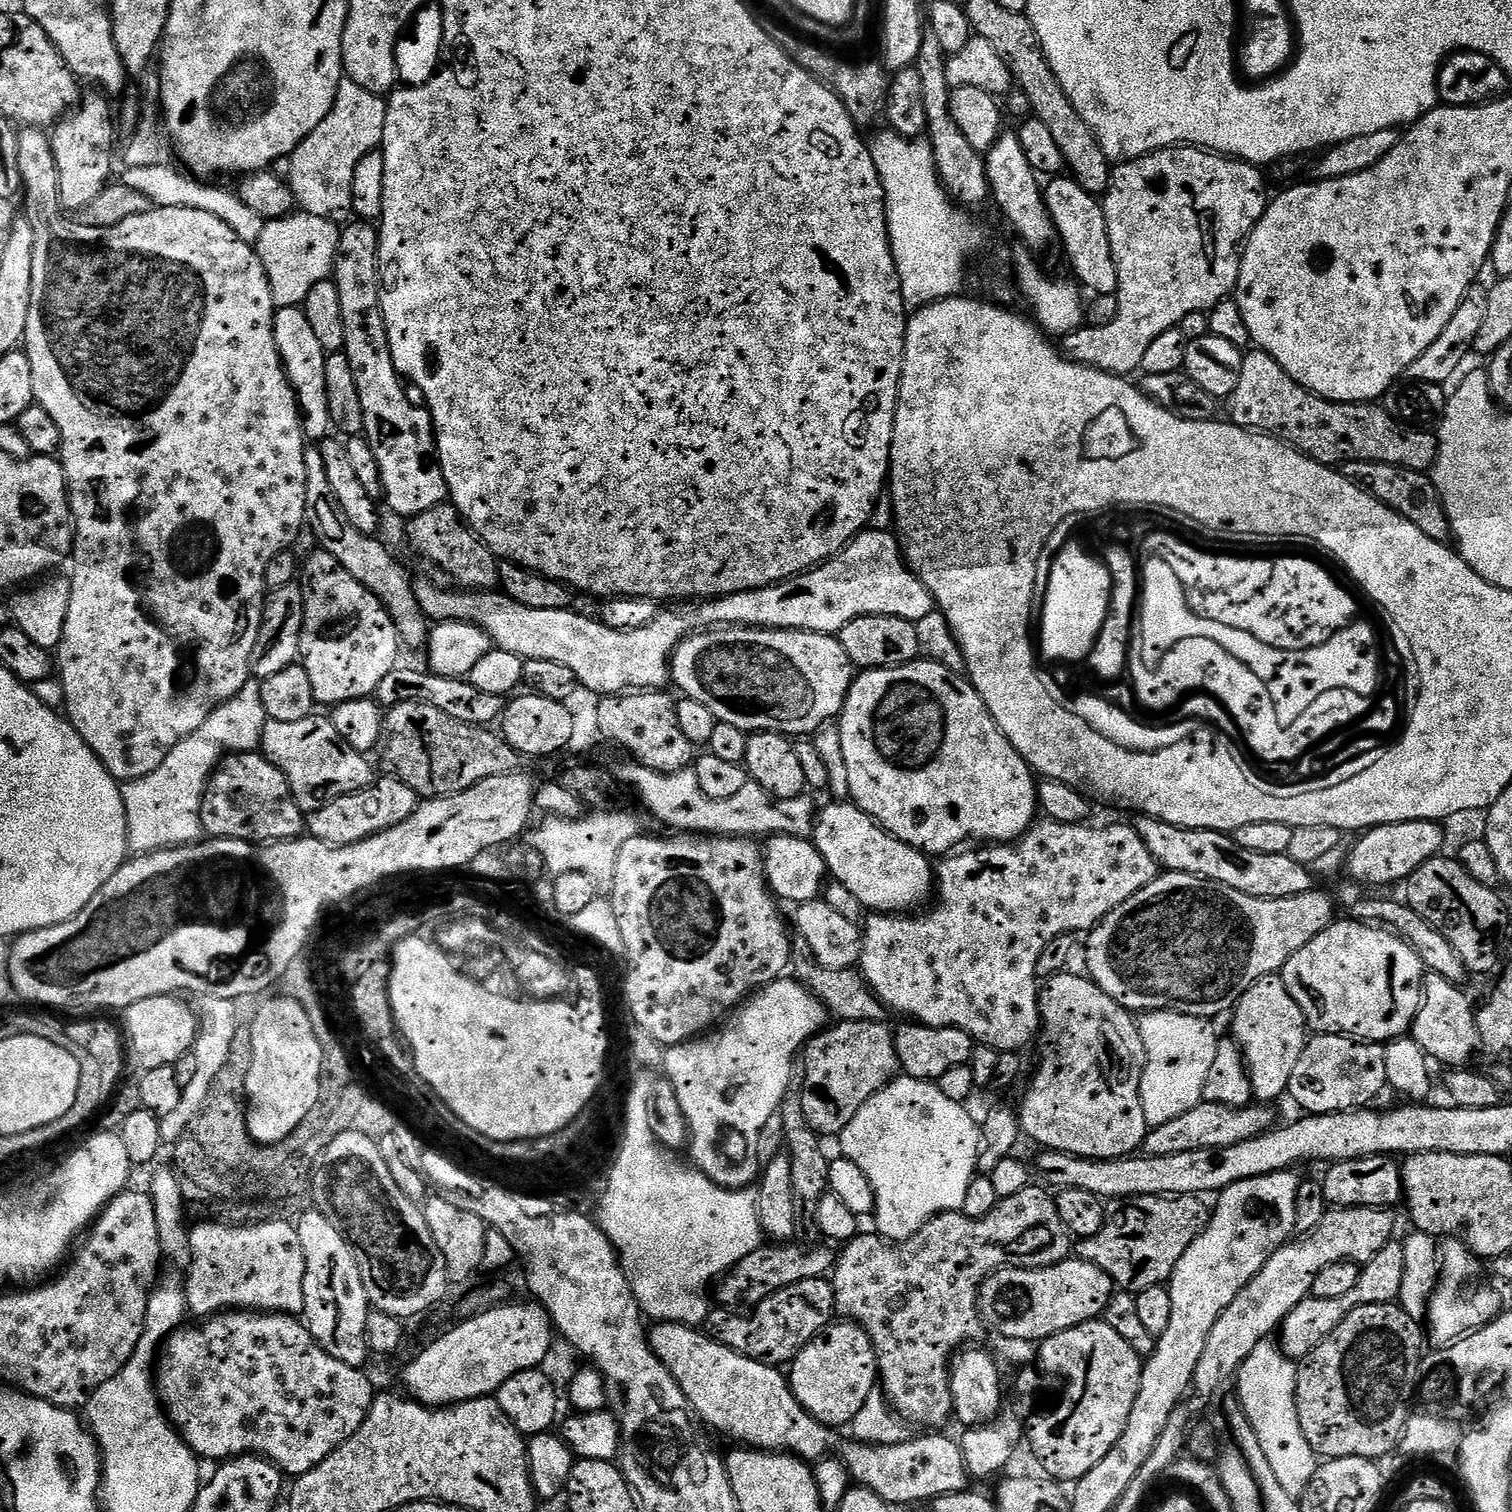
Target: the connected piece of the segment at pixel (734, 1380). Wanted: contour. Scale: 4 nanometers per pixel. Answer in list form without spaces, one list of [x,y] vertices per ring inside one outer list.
[[[660,1322],[653,1328],[656,1329],[648,1332],[648,1343],[652,1345],[654,1354],[666,1366],[666,1370],[674,1374],[674,1382],[678,1382],[678,1386],[686,1394],[689,1409],[701,1421],[704,1419],[710,1427],[733,1436],[734,1439],[740,1440],[736,1442],[752,1450],[783,1452],[805,1462],[823,1460],[831,1453],[828,1451],[835,1446],[837,1433],[824,1424],[819,1424],[805,1410],[802,1402],[794,1398],[792,1385],[779,1367],[754,1362],[754,1358],[746,1358],[730,1350],[730,1346],[719,1344],[711,1335],[703,1331],[700,1333],[700,1330],[686,1324]]]

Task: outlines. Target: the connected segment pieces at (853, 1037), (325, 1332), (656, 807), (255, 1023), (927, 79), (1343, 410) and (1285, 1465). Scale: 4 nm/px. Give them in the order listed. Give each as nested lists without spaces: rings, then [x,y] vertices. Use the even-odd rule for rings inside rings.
[[[841,1020],[817,1032],[808,1041],[802,1055],[806,1062],[806,1084],[802,1107],[806,1122],[821,1137],[839,1137],[840,1133],[900,1072],[896,1037],[887,1023]]]
[[[309,1210],[301,1220],[295,1221],[298,1230],[298,1239],[302,1242],[302,1254],[306,1260],[306,1274],[304,1275],[304,1310],[302,1313],[303,1323],[330,1354],[330,1358],[338,1358],[338,1362],[346,1362],[346,1366],[351,1368],[363,1369],[364,1363],[370,1357],[368,1339],[366,1338],[366,1318],[370,1311],[366,1286],[362,1286],[362,1274],[358,1274],[357,1253],[354,1251],[348,1239],[343,1236],[322,1213],[315,1210]]]
[[[627,762],[618,772],[618,780],[628,784],[640,796],[653,818],[676,832],[718,836],[742,836],[745,838],[766,834],[802,837],[809,839],[815,833],[817,804],[810,794],[792,799],[778,799],[766,791],[760,783],[751,780],[742,786],[741,792],[731,798],[709,798],[698,784],[695,769],[678,772],[652,771],[635,762]]]
[[[283,994],[277,1000],[268,1000],[250,1020],[252,1057],[250,1070],[244,1083],[248,1130],[257,1144],[270,1145],[282,1142],[320,1102],[320,1075],[323,1073],[323,1050],[315,1037],[314,1027],[302,1006]]]
[[[925,27],[922,38],[922,50],[918,50],[918,58],[914,67],[918,70],[923,83],[923,105],[926,108],[926,122],[928,123],[926,138],[932,145],[936,172],[940,176],[940,183],[948,191],[948,195],[960,206],[980,204],[989,199],[988,178],[984,173],[984,156],[970,142],[966,142],[962,130],[958,130],[957,123],[950,116],[950,94],[952,88],[946,82],[946,62],[948,56],[938,43],[934,30]]]
[[[1248,350],[1244,352],[1242,362],[1242,374],[1238,374],[1238,386],[1226,398],[1228,404],[1227,419],[1247,432],[1258,432],[1266,436],[1273,436],[1275,440],[1281,440],[1284,444],[1289,444],[1296,451],[1304,456],[1309,456],[1311,460],[1316,460],[1319,464],[1329,466],[1339,466],[1346,462],[1382,462],[1383,464],[1393,464],[1399,468],[1409,468],[1419,472],[1428,472],[1432,465],[1436,463],[1437,437],[1432,436],[1431,431],[1420,426],[1409,426],[1401,422],[1387,407],[1376,408],[1375,403],[1367,404],[1335,404],[1332,400],[1323,400],[1320,396],[1315,396],[1312,392],[1307,392],[1270,354],[1259,350]]]
[[[1265,1342],[1254,1346],[1254,1352],[1242,1362],[1234,1377],[1234,1385],[1240,1407],[1244,1409],[1250,1426],[1254,1426],[1254,1434],[1258,1434],[1258,1442],[1262,1442],[1262,1451],[1266,1453],[1278,1482],[1286,1489],[1286,1494],[1299,1498],[1306,1486],[1310,1486],[1310,1478],[1314,1478],[1318,1457],[1302,1434],[1302,1422],[1298,1422],[1296,1369],[1297,1365],[1275,1343]]]

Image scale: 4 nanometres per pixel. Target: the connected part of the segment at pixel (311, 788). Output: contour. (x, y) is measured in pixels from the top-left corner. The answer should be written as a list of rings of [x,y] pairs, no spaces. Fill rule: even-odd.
[[[320,715],[307,716],[302,718],[302,722],[269,720],[260,739],[262,754],[271,764],[278,766],[278,770],[282,770],[292,797],[305,814],[322,810],[322,806],[334,798],[371,787],[376,778],[368,760],[370,758],[354,750],[354,746],[338,734],[327,715]]]

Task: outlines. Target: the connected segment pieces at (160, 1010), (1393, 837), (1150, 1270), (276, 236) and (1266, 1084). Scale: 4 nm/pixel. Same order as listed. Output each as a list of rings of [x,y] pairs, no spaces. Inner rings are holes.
[[[175,995],[155,996],[127,1008],[128,1034],[126,1030],[126,1040],[130,1047],[127,1049],[126,1056],[131,1063],[133,1060],[137,1064],[140,1072],[158,1070],[158,1066],[167,1064],[175,1066],[183,1056],[191,1053],[198,1035],[198,1016],[180,1000],[183,999]]]
[[[1411,820],[1401,824],[1380,824],[1369,828],[1359,837],[1360,841],[1346,852],[1346,872],[1360,884],[1380,888],[1383,884],[1407,881],[1408,877],[1434,856],[1441,855],[1444,832],[1439,823],[1430,820]]]
[[[1128,1196],[1124,1200],[1107,1201],[1102,1228],[1090,1238],[1079,1241],[1074,1248],[1075,1255],[1110,1274],[1113,1285],[1129,1294],[1141,1292],[1150,1286],[1167,1285],[1172,1279],[1174,1266],[1178,1266],[1178,1258],[1186,1254],[1194,1238],[1203,1232],[1208,1223],[1210,1208],[1204,1202],[1194,1196]]]
[[[292,212],[283,218],[269,219],[265,223],[254,247],[267,272],[277,309],[303,305],[306,294],[319,281],[331,277],[335,269],[340,234],[341,229],[335,221],[305,212]]]
[[[1283,975],[1258,978],[1258,982],[1240,996],[1231,1016],[1230,1036],[1244,1056],[1253,1097],[1260,1102],[1272,1102],[1268,1100],[1276,1100],[1280,1095],[1283,1097],[1288,1091],[1290,1074],[1294,1074],[1294,1066],[1298,1066],[1298,1058],[1302,1058],[1302,1050],[1310,1039],[1306,1018],[1298,1004],[1290,998]]]

